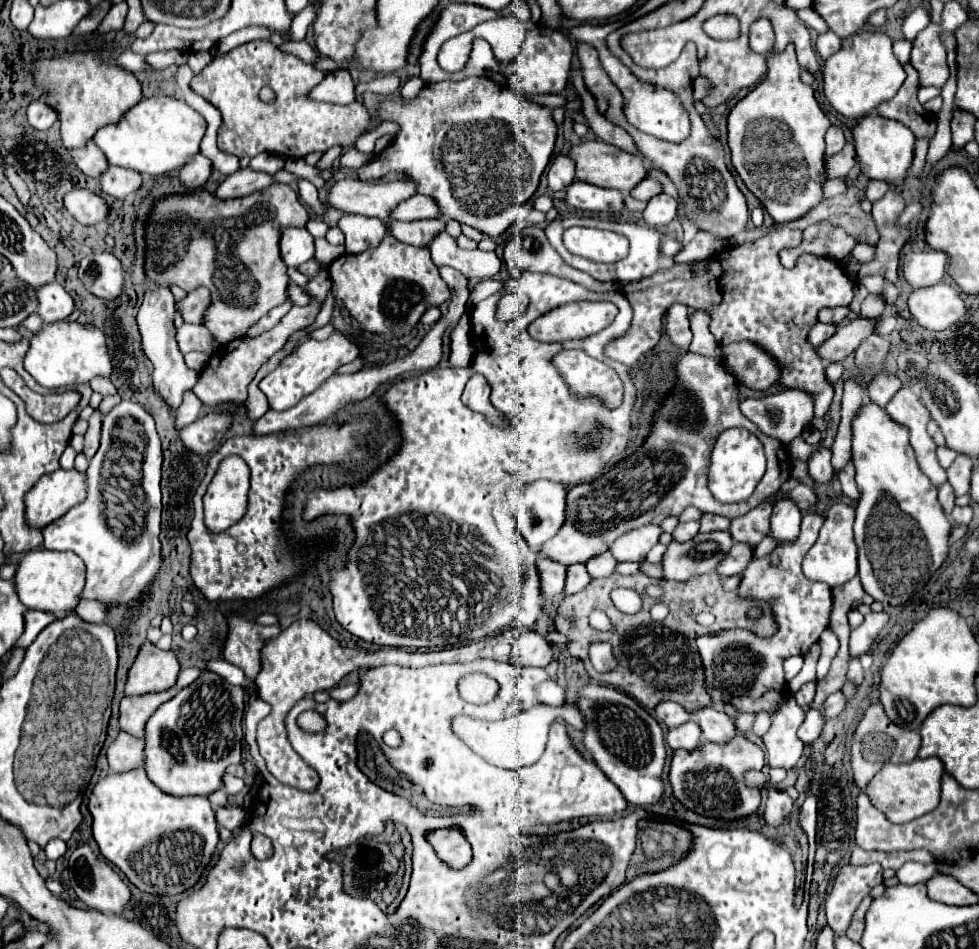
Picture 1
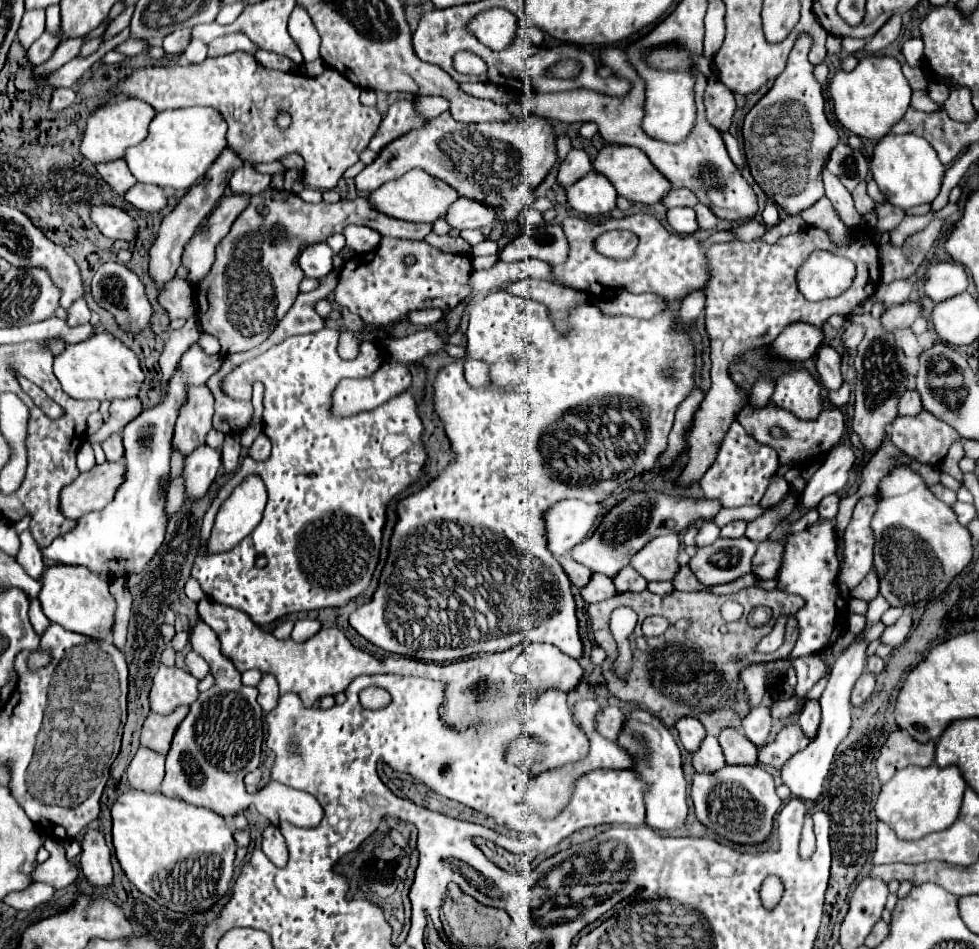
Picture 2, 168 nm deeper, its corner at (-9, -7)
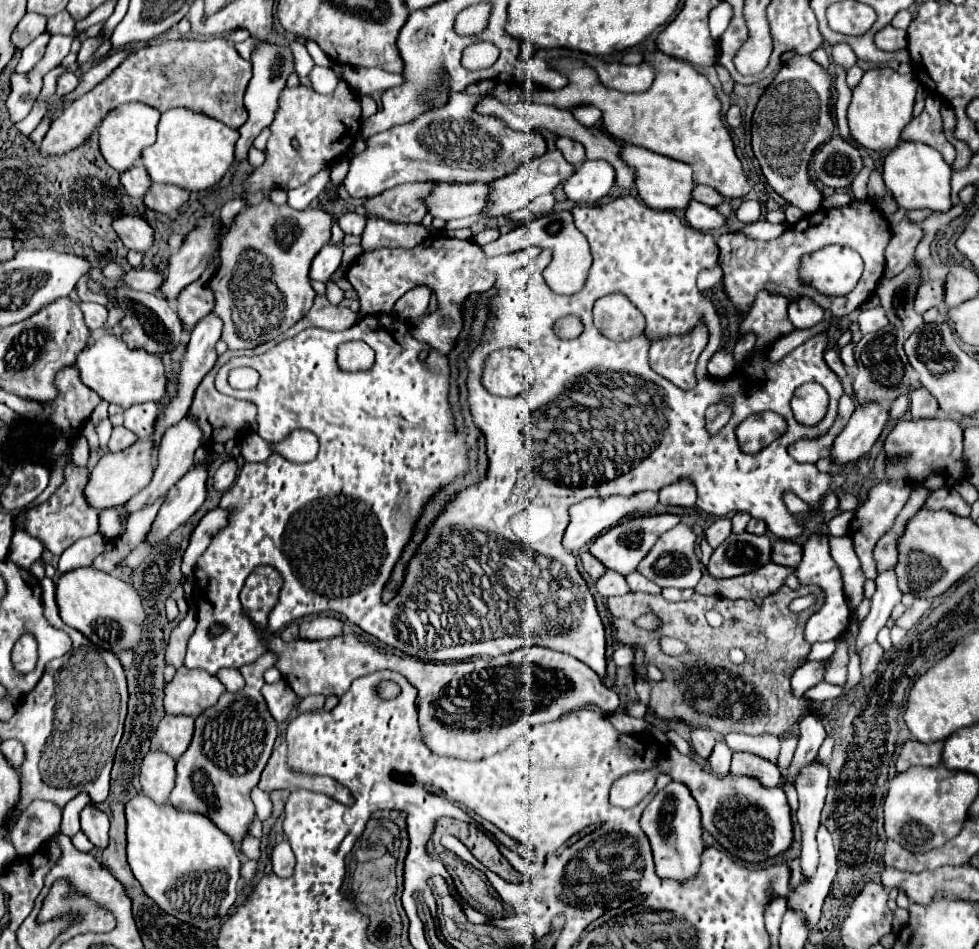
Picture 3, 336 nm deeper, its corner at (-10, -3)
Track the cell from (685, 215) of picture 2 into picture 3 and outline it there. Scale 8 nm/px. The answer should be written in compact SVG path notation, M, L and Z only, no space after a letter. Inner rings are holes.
M691 201L687 207L687 221L691 227L701 229L701 231L711 231L711 229L721 229L727 223L727 217L717 211L717 207L703 205L699 201Z

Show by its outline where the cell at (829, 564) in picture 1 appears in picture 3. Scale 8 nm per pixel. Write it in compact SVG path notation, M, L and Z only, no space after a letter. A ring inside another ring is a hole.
M881 481L877 483L869 495L867 495L867 501L855 511L855 519L851 521L851 527L849 527L849 535L853 539L853 547L855 547L855 553L861 561L861 569L865 573L867 579L875 579L877 577L877 563L873 559L873 549L877 545L877 541L881 539L883 533L887 533L897 517L897 513L903 509L905 501L909 499L909 493L911 493L911 487L907 481Z

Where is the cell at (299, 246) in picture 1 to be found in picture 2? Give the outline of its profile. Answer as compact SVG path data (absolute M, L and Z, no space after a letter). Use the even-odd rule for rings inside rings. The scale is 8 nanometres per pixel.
M314 243L302 251L298 263L306 277L320 279L332 271L332 249L326 243Z

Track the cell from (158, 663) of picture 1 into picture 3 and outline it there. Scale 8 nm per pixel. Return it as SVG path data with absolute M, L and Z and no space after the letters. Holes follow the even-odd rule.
M181 667L165 687L165 713L199 717L219 701L221 693L225 687L215 675Z

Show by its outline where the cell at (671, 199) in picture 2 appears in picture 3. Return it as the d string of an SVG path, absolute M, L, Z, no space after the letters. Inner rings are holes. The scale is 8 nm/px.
M697 185L695 193L693 193L693 199L701 201L701 203L707 203L707 205L713 205L713 207L717 207L725 201L725 197L721 193L717 193L715 189L711 189L707 185Z

